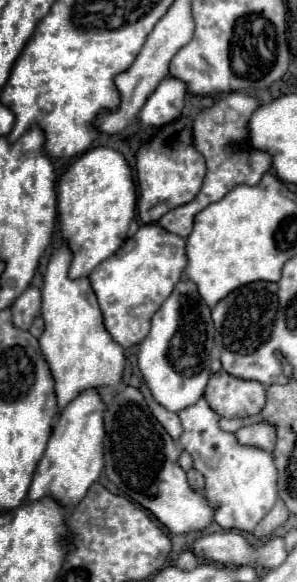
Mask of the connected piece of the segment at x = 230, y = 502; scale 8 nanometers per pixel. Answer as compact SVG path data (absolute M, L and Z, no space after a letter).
M199 398L195 404L183 408L179 412L179 420L183 424L183 434L179 436L179 446L193 456L193 468L197 468L205 476L205 494L213 506L217 506L215 522L229 530L237 528L241 532L253 532L253 528L261 522L261 518L273 508L277 500L277 468L273 454L261 450L257 446L239 444L235 434L225 432L219 428L219 414L215 414L205 398Z

